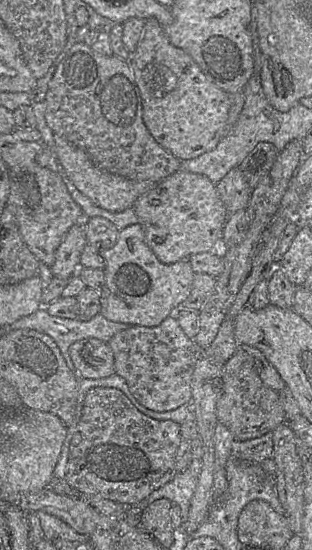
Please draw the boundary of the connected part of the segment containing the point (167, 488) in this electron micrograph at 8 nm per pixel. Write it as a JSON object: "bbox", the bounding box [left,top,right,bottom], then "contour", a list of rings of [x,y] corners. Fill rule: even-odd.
{"bbox":[135,459,201,523],"contour":[[[192,459],[190,465],[183,472],[176,474],[171,481],[154,490],[145,500],[135,505],[135,507],[138,507],[142,511],[151,502],[166,498],[180,507],[181,517],[185,523],[199,480],[201,467],[201,459]]]}

